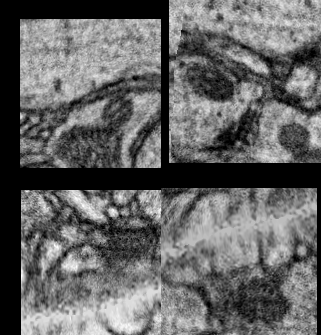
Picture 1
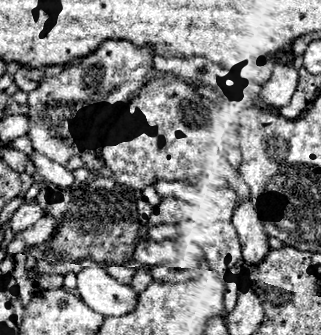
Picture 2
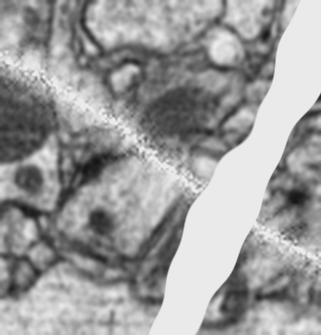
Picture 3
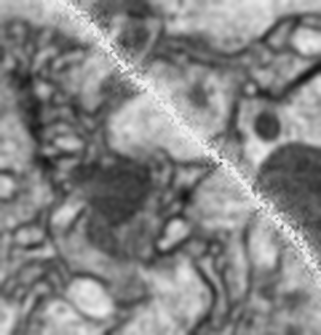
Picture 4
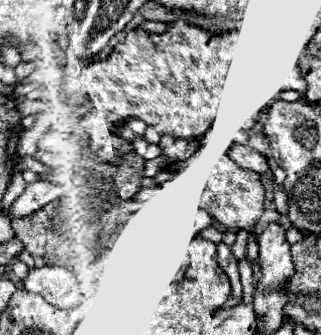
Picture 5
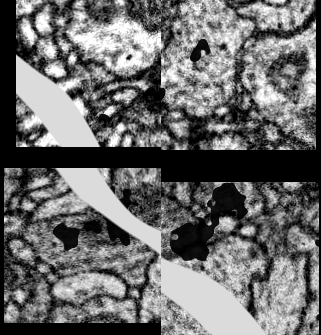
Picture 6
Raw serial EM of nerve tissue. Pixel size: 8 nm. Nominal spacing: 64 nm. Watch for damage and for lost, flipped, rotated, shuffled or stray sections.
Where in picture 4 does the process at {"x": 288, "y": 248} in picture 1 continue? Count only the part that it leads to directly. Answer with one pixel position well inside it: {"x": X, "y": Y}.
{"x": 264, "y": 252}

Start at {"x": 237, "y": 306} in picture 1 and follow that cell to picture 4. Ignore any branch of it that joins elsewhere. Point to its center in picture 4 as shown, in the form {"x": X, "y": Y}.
{"x": 300, "y": 299}

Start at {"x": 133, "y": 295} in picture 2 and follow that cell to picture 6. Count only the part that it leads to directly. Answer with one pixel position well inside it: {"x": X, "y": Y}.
{"x": 79, "y": 288}

